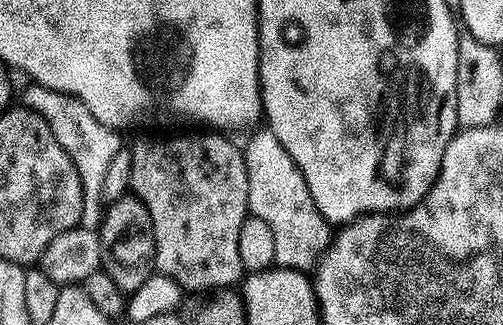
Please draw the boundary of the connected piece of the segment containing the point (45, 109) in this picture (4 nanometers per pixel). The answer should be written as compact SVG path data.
M35 82L27 86L29 88L24 92L23 107L36 112L44 119L46 126L50 126L62 150L70 154L78 170L78 178L82 178L82 218L79 227L99 229L102 219L102 181L114 154L118 154L118 150L122 147L121 133L98 122L98 118L94 118L94 114L90 114L90 110L86 110L86 106L78 98L65 92L50 90Z

